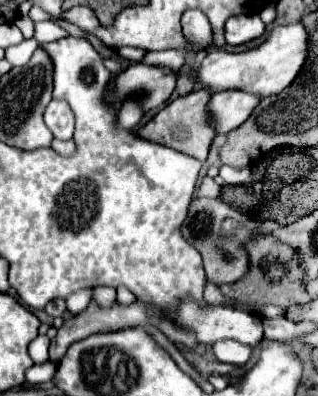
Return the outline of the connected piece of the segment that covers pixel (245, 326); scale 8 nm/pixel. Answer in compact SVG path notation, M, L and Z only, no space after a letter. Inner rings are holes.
M186 302L178 310L176 320L180 324L190 326L190 330L198 336L198 340L204 346L212 346L214 342L220 340L236 340L240 344L256 348L262 340L260 318L244 310L232 310L220 306L210 306L206 310L200 310L194 302Z

